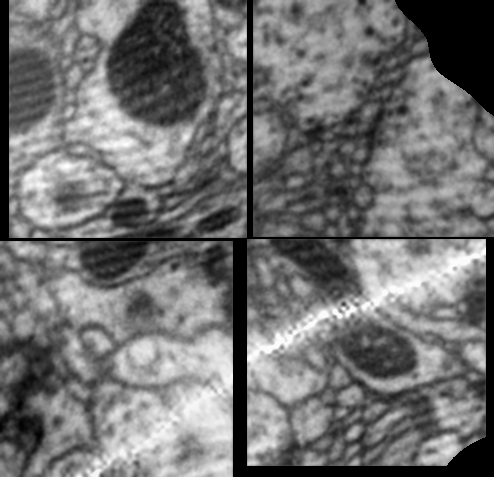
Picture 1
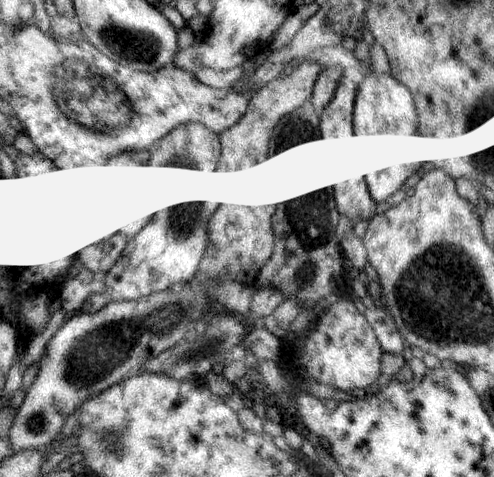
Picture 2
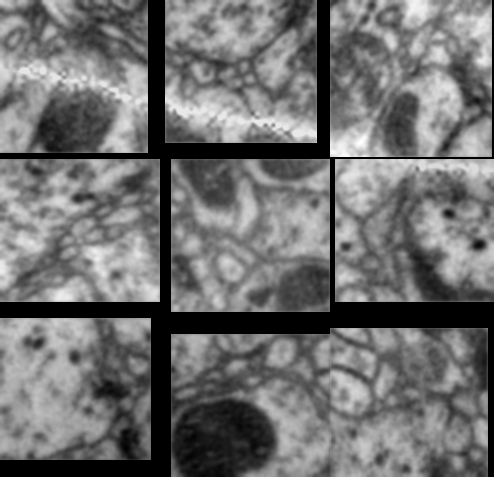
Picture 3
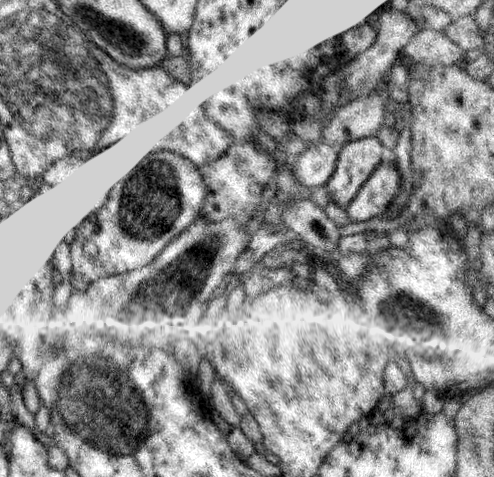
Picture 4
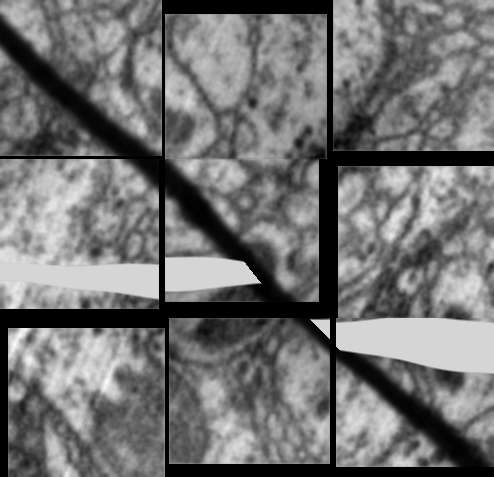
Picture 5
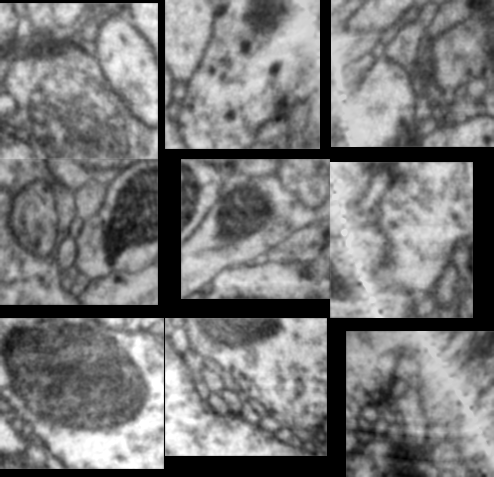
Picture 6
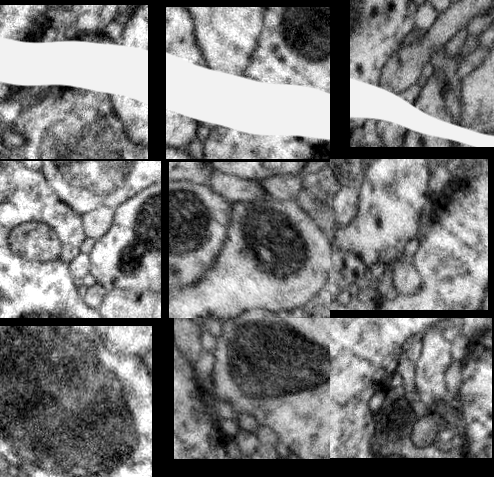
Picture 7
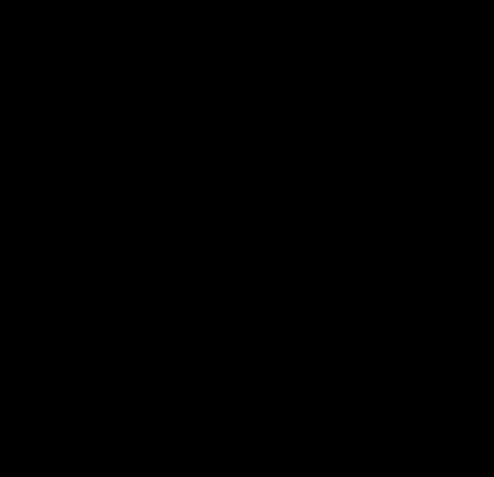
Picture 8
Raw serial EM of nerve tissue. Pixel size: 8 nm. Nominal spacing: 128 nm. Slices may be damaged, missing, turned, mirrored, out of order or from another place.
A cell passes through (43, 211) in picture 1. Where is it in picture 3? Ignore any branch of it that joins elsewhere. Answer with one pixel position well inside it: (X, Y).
(343, 391)

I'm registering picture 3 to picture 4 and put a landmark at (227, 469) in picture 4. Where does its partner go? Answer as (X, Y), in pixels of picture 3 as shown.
(45, 219)

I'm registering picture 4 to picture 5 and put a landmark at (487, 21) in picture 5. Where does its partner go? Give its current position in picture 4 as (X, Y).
(456, 23)

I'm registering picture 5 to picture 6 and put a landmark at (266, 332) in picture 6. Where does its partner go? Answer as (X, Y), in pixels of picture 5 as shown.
(352, 382)

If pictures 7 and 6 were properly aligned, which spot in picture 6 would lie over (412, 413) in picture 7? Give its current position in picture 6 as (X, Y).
(407, 437)

